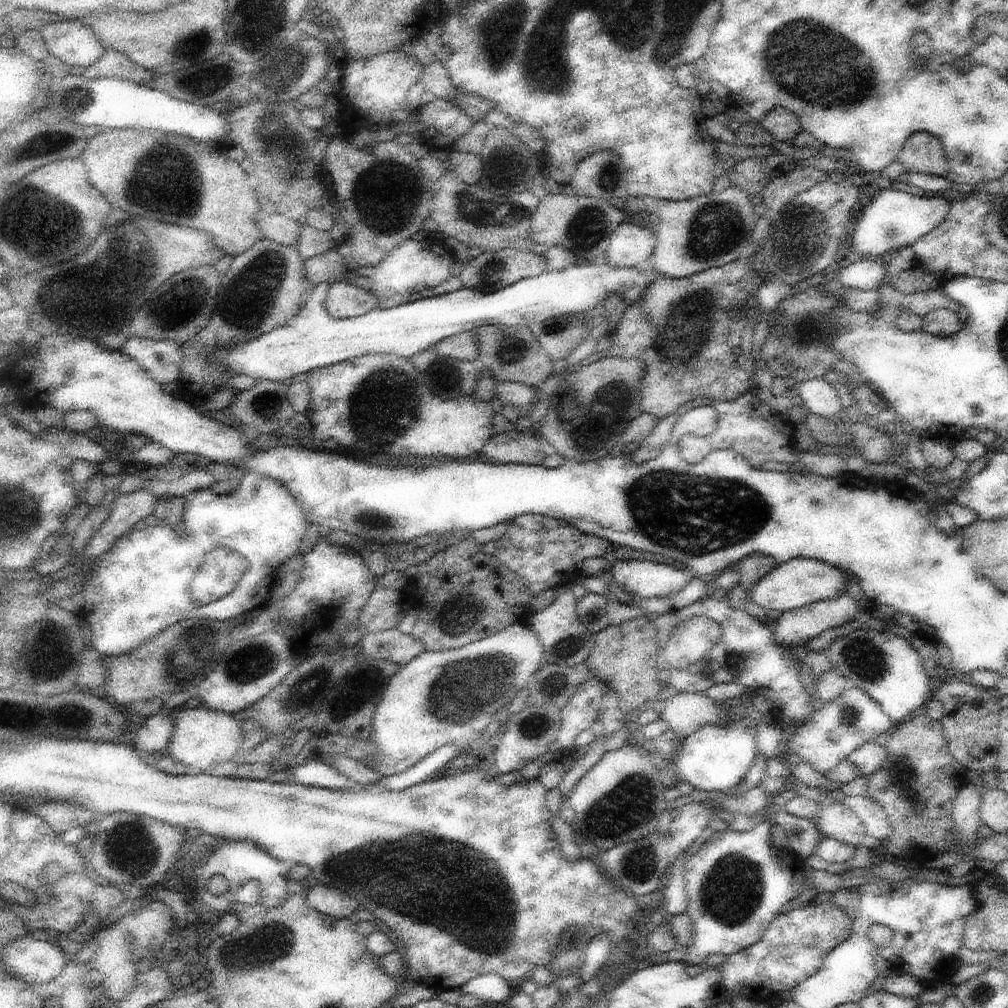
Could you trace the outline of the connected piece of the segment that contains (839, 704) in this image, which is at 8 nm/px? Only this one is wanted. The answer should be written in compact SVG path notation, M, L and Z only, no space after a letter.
M849 685L840 698L815 710L787 746L790 752L797 753L812 768L824 774L846 760L858 747L895 726L892 717L878 702L861 688Z

